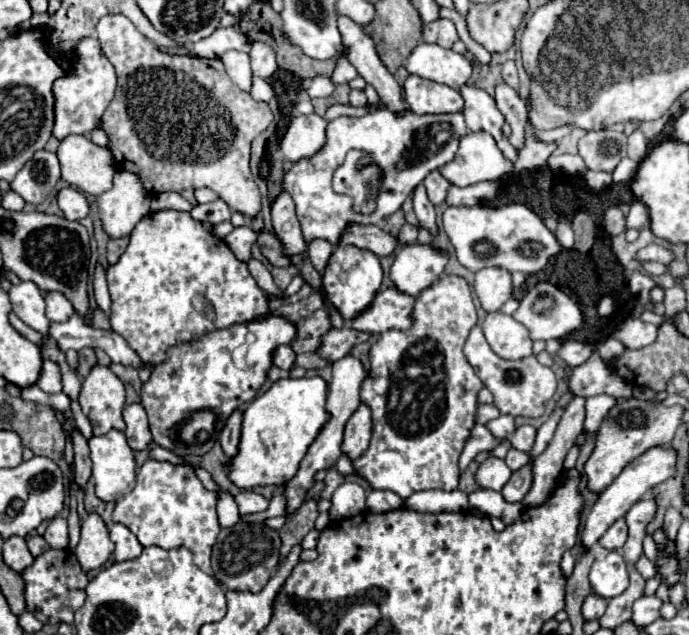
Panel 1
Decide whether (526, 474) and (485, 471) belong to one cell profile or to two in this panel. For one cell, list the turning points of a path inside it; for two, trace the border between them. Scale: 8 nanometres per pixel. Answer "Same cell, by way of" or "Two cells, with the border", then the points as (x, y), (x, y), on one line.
Two cells, with the border (500, 492), (502, 490), (502, 487), (504, 487), (504, 485), (508, 482), (508, 479), (510, 479), (510, 477), (512, 476), (513, 472)

